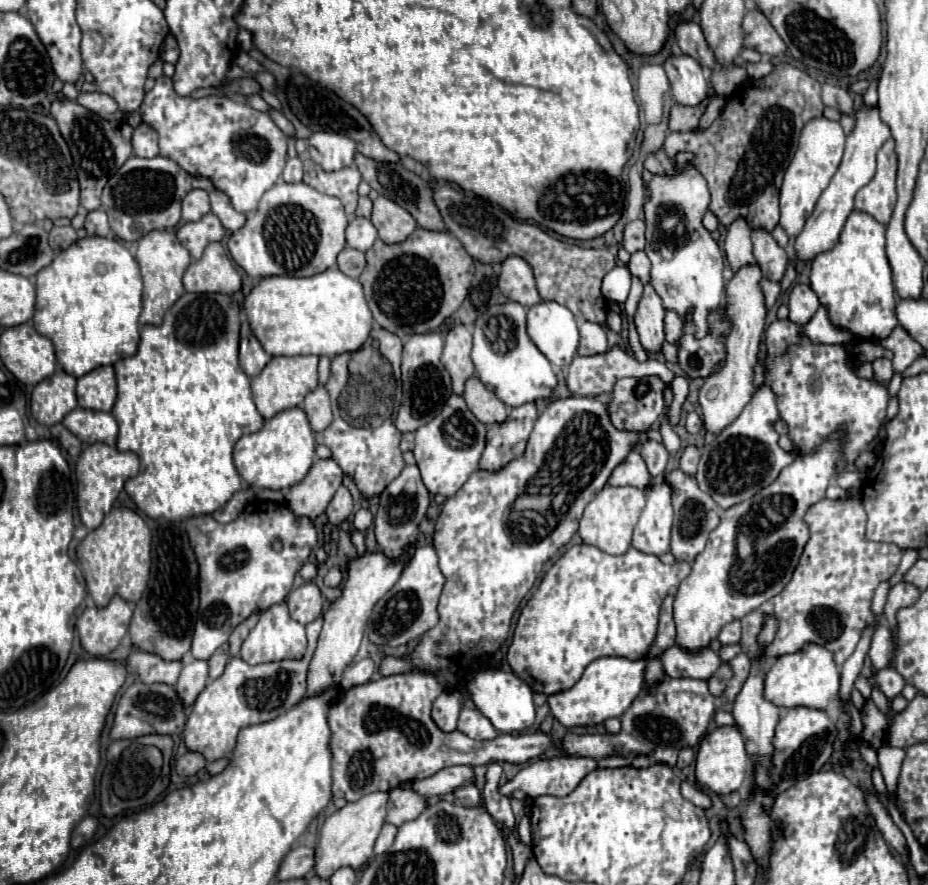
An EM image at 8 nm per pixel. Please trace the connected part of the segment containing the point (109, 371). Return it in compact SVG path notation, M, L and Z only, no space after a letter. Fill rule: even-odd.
M101 366L77 378L77 400L81 408L111 412L117 398L113 366Z

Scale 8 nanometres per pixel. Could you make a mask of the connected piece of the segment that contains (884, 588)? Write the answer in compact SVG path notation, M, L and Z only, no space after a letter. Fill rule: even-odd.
M883 582L877 590L875 590L875 596L873 596L873 612L875 614L883 614L883 606L885 606L885 600L887 600L887 592L889 592L889 584Z

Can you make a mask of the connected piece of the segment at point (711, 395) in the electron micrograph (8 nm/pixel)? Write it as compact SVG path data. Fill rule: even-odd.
M745 266L731 278L727 286L725 306L727 306L727 318L733 322L733 328L725 340L727 356L721 370L711 374L699 392L703 426L711 434L721 434L729 424L733 424L733 420L737 420L737 416L749 404L755 392L753 372L757 364L757 354L759 354L759 344L761 344L761 334L765 330L765 314L767 314L765 298L759 286L761 278L763 276L757 266Z

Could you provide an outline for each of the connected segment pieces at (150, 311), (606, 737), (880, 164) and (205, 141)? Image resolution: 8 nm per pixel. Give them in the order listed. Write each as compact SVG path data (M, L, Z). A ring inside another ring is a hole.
M153 230L139 240L135 258L139 262L141 276L143 276L143 312L139 316L139 324L141 326L145 324L161 326L165 312L185 294L181 278L185 274L185 268L191 264L189 250L177 240L175 232Z
M733 658L731 660L733 676L727 684L727 690L721 698L715 698L707 690L707 682L693 680L693 678L665 678L653 692L641 690L641 694L633 700L633 704L627 708L627 712L621 718L621 734L603 734L603 736L565 736L565 750L571 756L591 756L595 760L613 756L613 754L647 754L653 762L661 762L667 766L677 764L677 754L681 748L693 748L699 744L699 740L705 736L709 722L713 720L715 708L721 704L733 702L737 694L741 692L749 670L751 660L749 658Z
M889 138L877 154L877 172L873 180L863 186L855 196L855 210L873 216L877 222L887 224L897 200L895 178L897 178L897 156L895 144Z
M161 76L155 80L153 90L145 94L139 112L143 122L155 128L155 132L159 134L159 154L175 160L191 176L209 178L217 190L225 192L231 198L233 208L241 214L255 212L261 196L269 188L273 188L273 184L277 184L281 178L287 160L287 136L267 114L253 110L249 104L241 100L231 100L227 96L217 94L197 100L191 96L179 96L173 88L171 78Z

